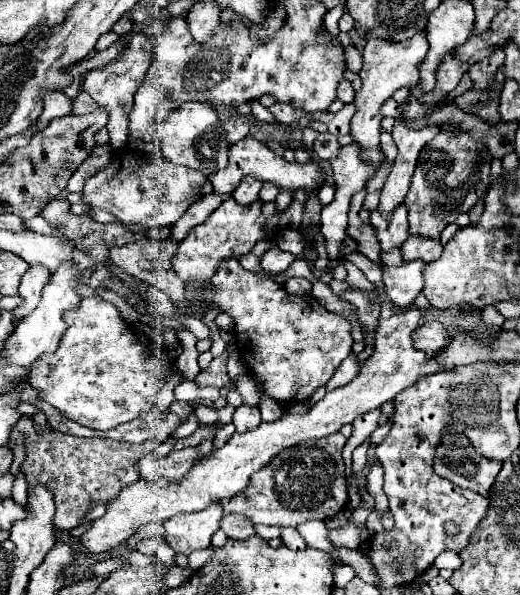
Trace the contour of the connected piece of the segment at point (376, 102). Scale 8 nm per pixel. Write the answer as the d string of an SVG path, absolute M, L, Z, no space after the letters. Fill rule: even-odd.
M419 31L411 39L401 43L391 43L387 39L375 39L373 35L367 35L367 43L363 49L363 69L359 73L363 87L355 95L357 113L351 119L351 135L353 141L363 147L363 159L375 163L375 167L379 167L379 163L383 161L383 155L379 153L379 131L383 119L379 107L399 87L413 87L419 81L419 63L423 63L427 51L429 51L429 43L425 31Z

